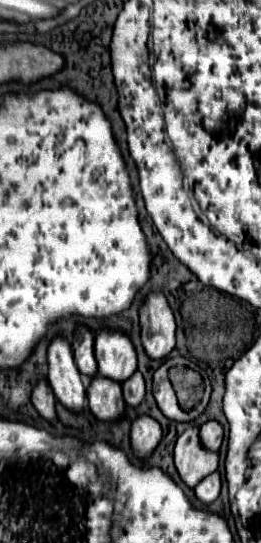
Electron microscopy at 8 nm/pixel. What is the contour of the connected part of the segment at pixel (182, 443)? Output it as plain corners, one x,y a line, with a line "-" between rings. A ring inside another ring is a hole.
187,429
175,443
175,467
181,477
181,481
195,489
199,481
203,481
207,475
217,471
219,455
209,453
201,449
201,441
197,439
199,429

